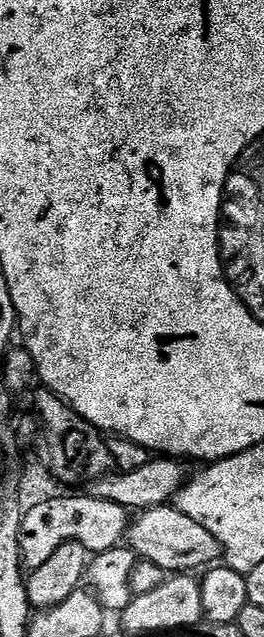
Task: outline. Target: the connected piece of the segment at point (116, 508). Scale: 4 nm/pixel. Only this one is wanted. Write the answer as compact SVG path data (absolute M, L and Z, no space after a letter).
M65 493L60 500L48 501L30 509L21 521L20 551L23 566L34 569L45 565L53 553L66 543L85 545L88 553L98 553L105 549L113 549L124 542L129 526L128 508L117 505L113 501L95 499L90 493L71 495Z

